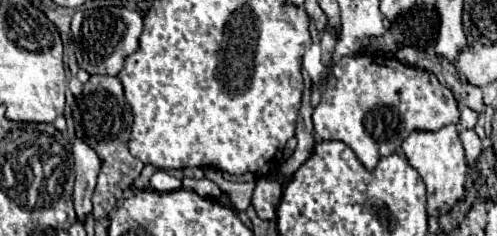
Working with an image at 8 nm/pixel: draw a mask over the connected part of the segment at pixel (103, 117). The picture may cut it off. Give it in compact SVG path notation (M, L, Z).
M90 75L90 79L84 83L82 95L76 99L78 113L82 117L80 127L76 127L76 137L82 139L88 147L96 151L96 155L102 161L102 169L98 173L98 185L94 189L94 217L108 217L108 213L116 207L118 195L132 181L140 175L140 169L144 163L130 155L128 151L128 137L130 137L130 125L132 125L132 109L124 97L124 89L118 77L110 75Z

